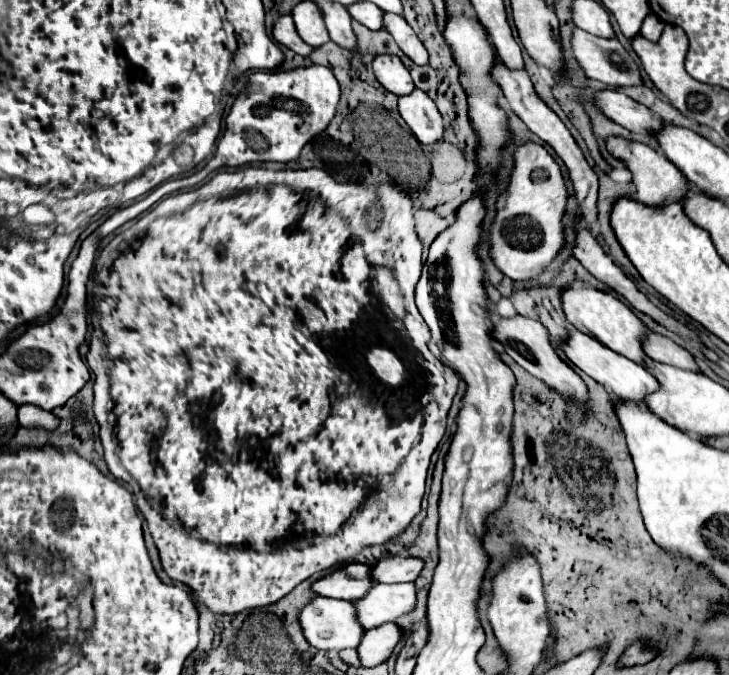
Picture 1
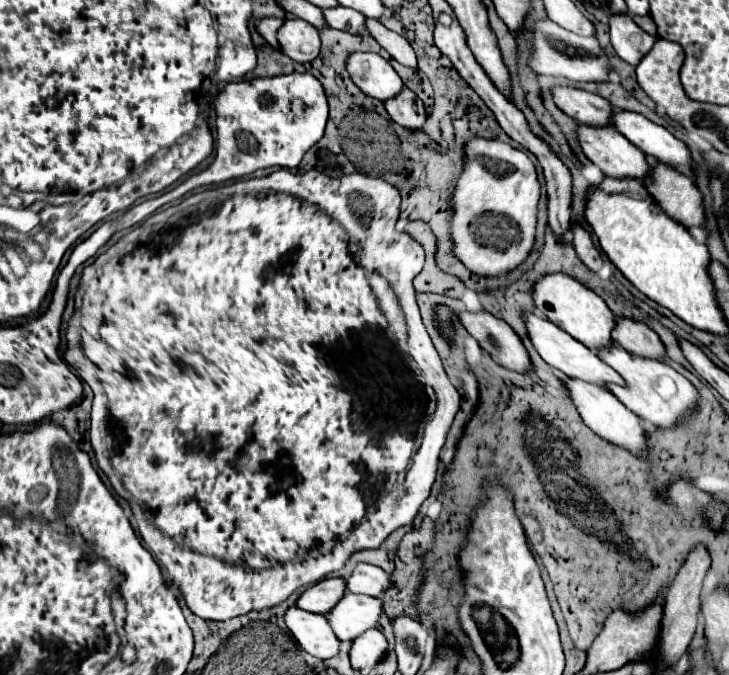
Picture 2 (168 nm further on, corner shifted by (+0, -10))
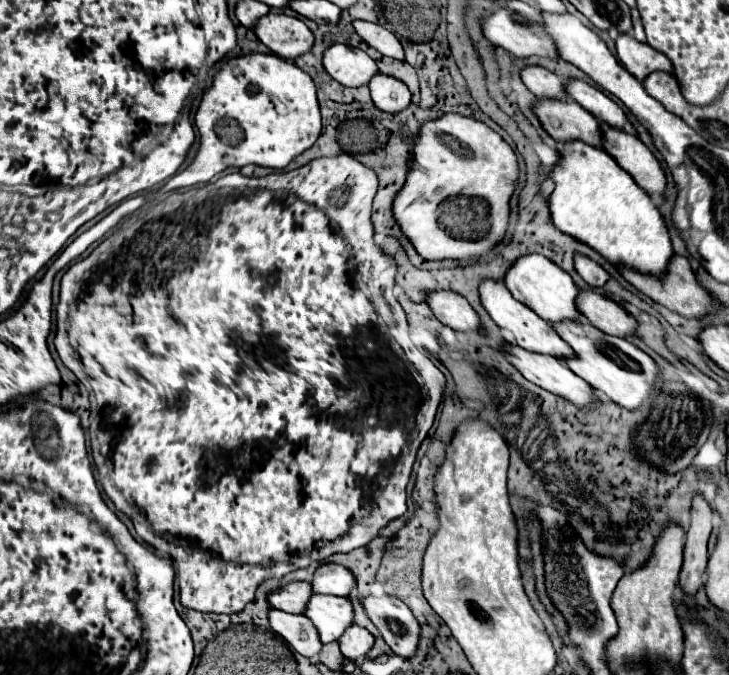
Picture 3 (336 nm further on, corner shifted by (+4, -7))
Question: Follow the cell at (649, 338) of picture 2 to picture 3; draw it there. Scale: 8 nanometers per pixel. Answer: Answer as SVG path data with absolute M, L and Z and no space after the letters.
M580 292L576 298L578 312L602 332L626 338L636 332L636 320L614 300L598 292Z

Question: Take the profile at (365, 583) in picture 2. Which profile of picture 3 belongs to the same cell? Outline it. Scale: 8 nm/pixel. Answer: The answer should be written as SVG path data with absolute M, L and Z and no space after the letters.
M320 564L310 580L312 594L332 594L332 596L346 596L352 590L354 576L348 568L338 564Z

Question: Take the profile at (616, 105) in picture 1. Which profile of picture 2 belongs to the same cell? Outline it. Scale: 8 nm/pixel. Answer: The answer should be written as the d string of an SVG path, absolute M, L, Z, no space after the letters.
M556 87L554 103L570 117L588 127L612 127L614 107L600 95L574 89L574 87Z

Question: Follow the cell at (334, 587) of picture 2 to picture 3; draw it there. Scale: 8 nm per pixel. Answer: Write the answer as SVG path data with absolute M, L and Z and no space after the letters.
M290 582L286 586L280 586L278 590L268 592L266 600L270 608L282 610L288 614L302 614L302 608L306 608L306 600L310 600L310 584L308 582Z

